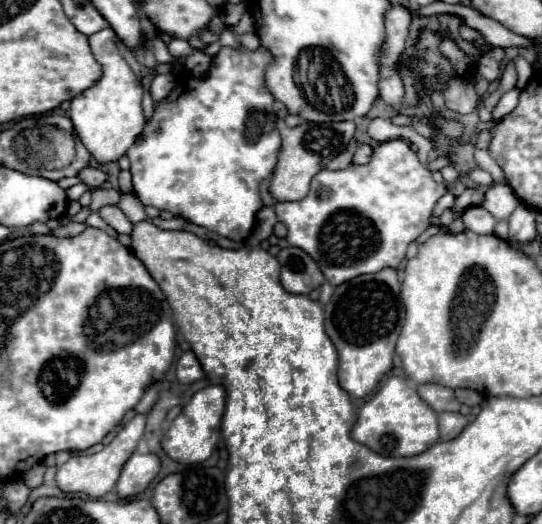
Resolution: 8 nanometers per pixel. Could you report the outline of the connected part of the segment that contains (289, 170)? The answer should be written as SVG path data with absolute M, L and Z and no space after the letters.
M283 121L277 123L277 129L283 139L279 163L273 171L269 193L277 201L299 201L307 195L309 183L313 175L329 163L333 157L337 157L341 151L345 151L347 143L355 137L355 123L353 121L339 121L339 123L303 123L299 127L287 127Z

